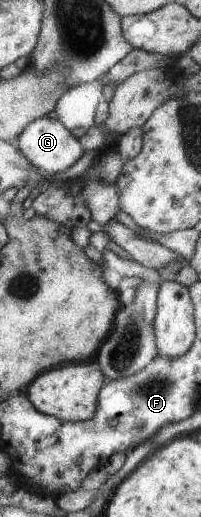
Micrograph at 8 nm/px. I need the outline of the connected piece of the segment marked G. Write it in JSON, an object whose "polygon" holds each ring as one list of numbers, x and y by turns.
{"polygon":[[48,117,27,126,18,136,16,145,35,166,49,174,67,170,86,151,63,122]]}

